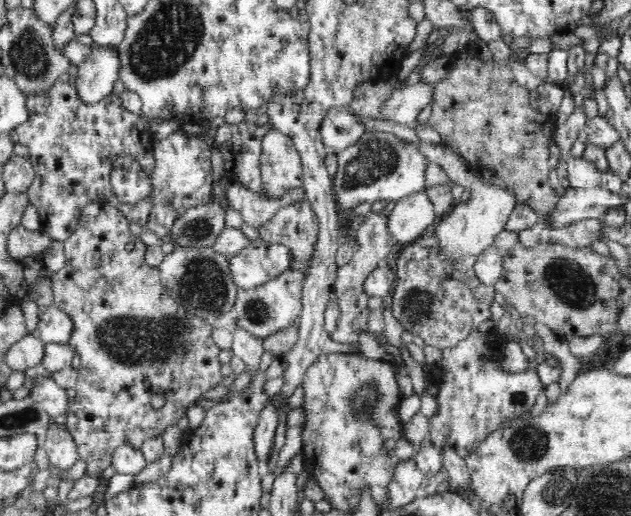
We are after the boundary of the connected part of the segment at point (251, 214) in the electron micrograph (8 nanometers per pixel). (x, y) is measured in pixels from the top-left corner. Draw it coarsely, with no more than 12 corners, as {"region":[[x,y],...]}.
{"region":[[228,179],[224,193],[229,207],[258,230],[287,205],[305,196],[294,187],[280,199],[268,199]]}

